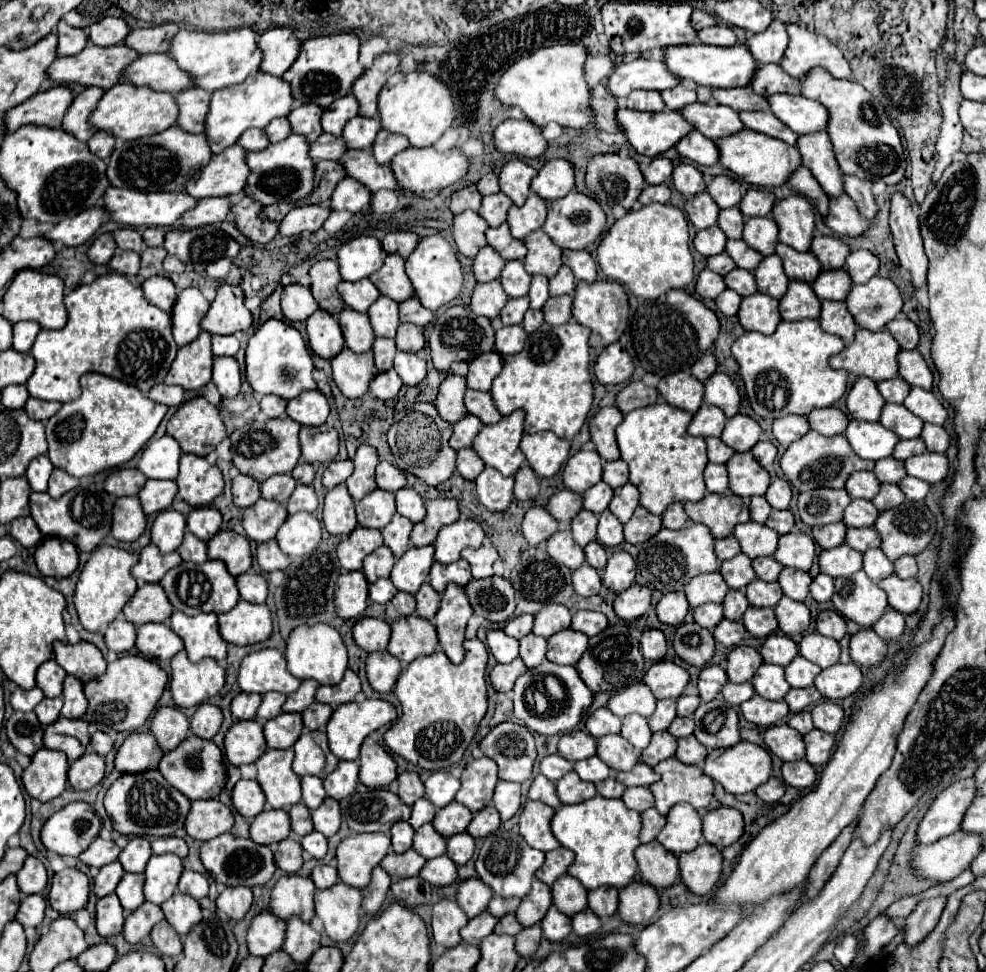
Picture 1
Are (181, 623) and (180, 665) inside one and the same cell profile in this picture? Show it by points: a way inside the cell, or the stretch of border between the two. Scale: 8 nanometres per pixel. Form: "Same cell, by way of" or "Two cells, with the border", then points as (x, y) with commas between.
Two cells, with the border (184, 649), (187, 651), (191, 662), (197, 663), (203, 658), (211, 657), (218, 661), (218, 663), (223, 664)

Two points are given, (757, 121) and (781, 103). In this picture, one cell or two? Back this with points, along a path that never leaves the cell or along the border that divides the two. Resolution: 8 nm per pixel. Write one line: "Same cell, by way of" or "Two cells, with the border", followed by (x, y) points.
Two cells, with the border (768, 111), (771, 111), (781, 122), (783, 122), (784, 125), (787, 125), (793, 132), (795, 132), (795, 134), (798, 135)

